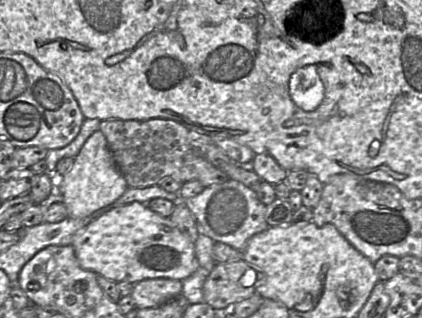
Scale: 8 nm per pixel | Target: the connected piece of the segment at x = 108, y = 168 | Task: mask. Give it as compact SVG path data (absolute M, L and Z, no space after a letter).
M100 130L95 131L86 140L74 158L72 168L57 180L54 199L64 203L70 218L88 217L95 211L113 203L129 188Z

